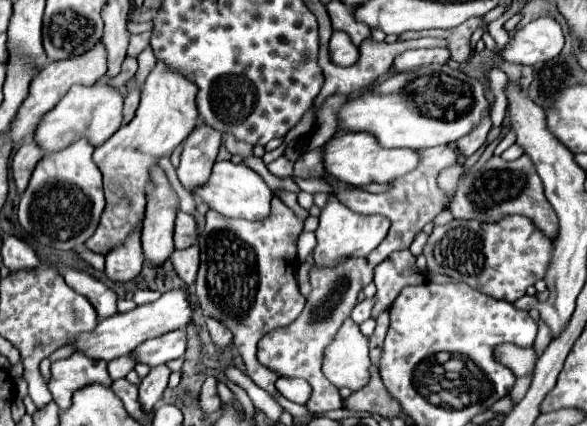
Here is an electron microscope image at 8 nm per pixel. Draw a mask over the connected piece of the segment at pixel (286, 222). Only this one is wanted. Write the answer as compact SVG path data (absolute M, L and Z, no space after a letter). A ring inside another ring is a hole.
M274 199L272 213L264 221L222 221L222 215L216 211L206 213L206 227L200 233L200 269L194 285L194 295L200 307L208 313L208 317L218 319L230 333L234 333L234 345L246 363L246 375L262 389L266 389L284 409L288 409L288 399L284 399L274 387L274 371L264 367L256 357L258 341L270 333L272 329L290 325L304 307L304 295L298 289L294 279L294 265L286 257L296 257L296 241L302 233L304 223L288 209L280 199Z

